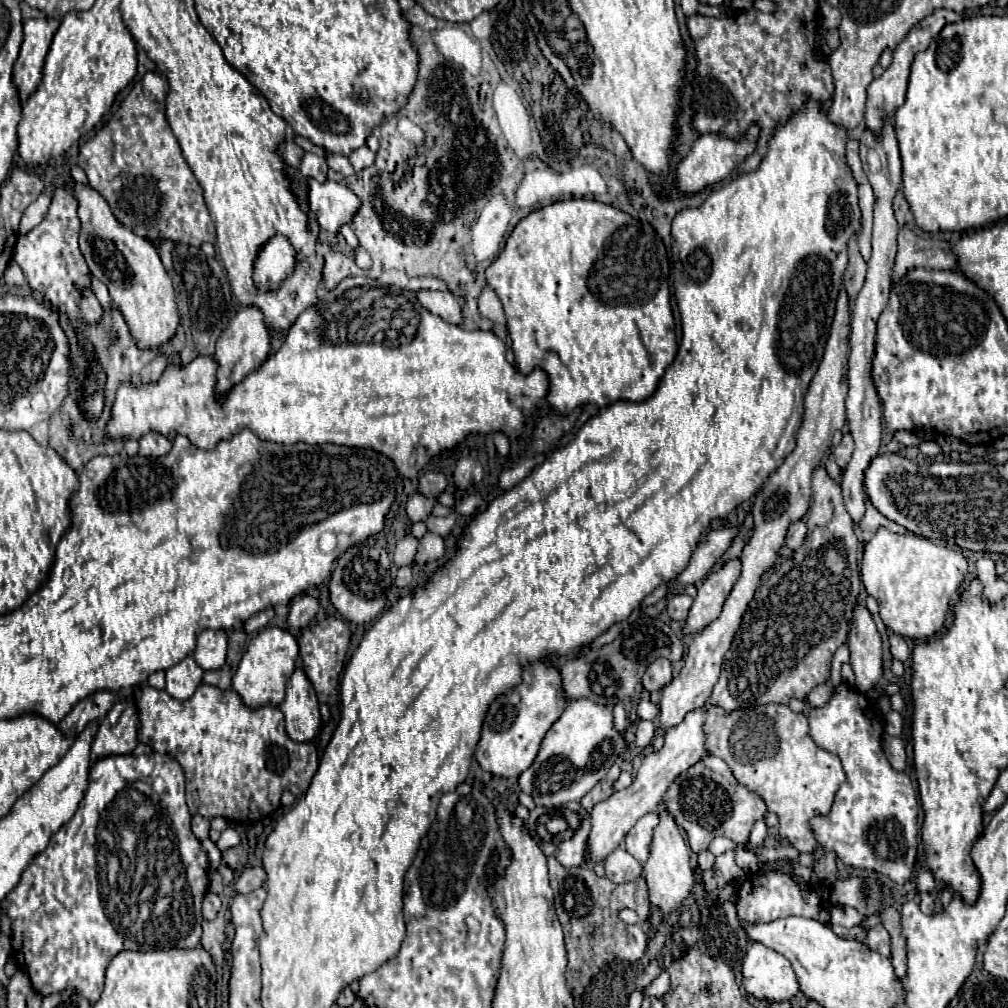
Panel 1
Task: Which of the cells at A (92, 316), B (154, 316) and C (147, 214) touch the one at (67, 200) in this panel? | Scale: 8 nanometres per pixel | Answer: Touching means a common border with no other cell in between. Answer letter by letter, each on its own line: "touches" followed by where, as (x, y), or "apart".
A: touches (79, 297)
B: touches (79, 229)
C: apart

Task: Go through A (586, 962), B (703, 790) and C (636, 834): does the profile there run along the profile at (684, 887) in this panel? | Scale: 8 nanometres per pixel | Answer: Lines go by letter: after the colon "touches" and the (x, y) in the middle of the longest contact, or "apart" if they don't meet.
A: touches (647, 892)
B: touches (678, 826)
C: touches (652, 838)

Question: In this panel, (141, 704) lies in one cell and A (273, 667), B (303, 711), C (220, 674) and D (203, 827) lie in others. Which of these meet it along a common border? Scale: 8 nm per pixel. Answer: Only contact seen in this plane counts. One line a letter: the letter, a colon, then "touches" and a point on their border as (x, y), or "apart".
A: touches (247, 704)
B: touches (287, 733)
C: touches (216, 686)
D: touches (202, 816)

